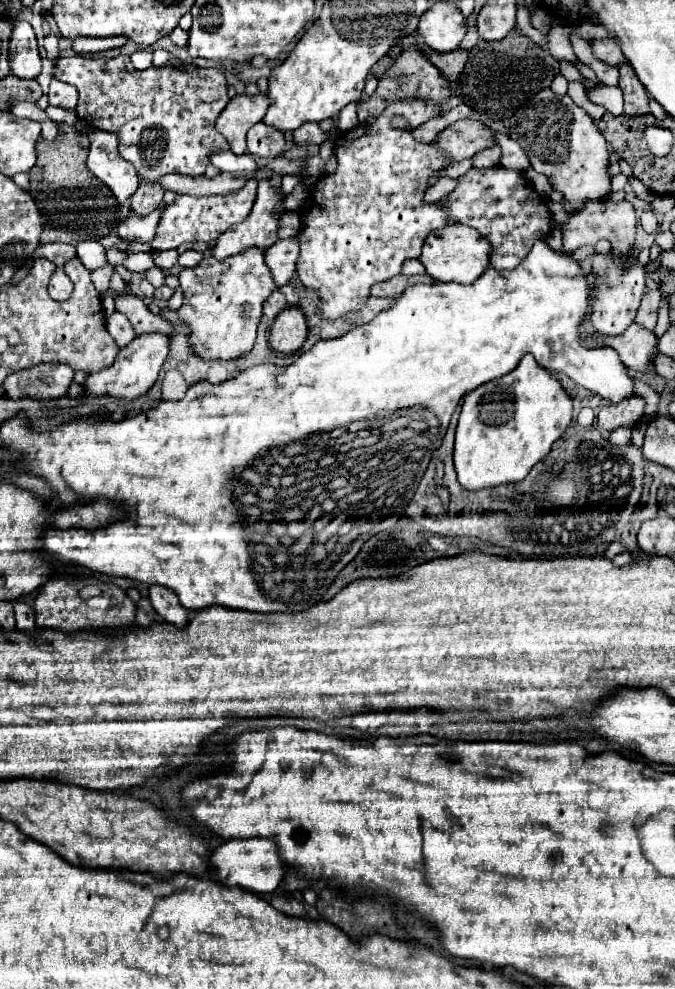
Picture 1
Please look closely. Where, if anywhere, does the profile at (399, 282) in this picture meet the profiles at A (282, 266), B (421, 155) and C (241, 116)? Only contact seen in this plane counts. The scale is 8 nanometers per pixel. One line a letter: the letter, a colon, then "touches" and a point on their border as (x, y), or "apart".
A: apart
B: touches (382, 281)
C: apart

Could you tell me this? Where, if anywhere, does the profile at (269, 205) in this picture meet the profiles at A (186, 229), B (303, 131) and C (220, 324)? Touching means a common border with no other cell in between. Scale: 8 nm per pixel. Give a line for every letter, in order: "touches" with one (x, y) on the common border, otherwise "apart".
A: touches (245, 219)
B: apart
C: touches (233, 255)

